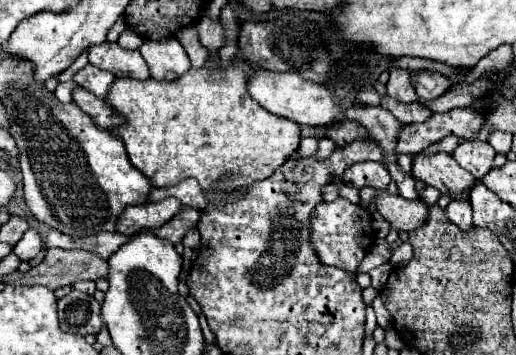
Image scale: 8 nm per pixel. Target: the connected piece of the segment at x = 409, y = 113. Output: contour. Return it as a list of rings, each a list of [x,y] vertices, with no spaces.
[[[388,95],[382,97],[380,107],[390,111],[404,125],[408,125],[408,123],[422,123],[422,121],[426,121],[432,115],[432,111],[424,109],[424,105],[420,105],[418,101],[414,101],[414,103],[400,103],[400,101],[396,101],[396,99],[388,97]]]

